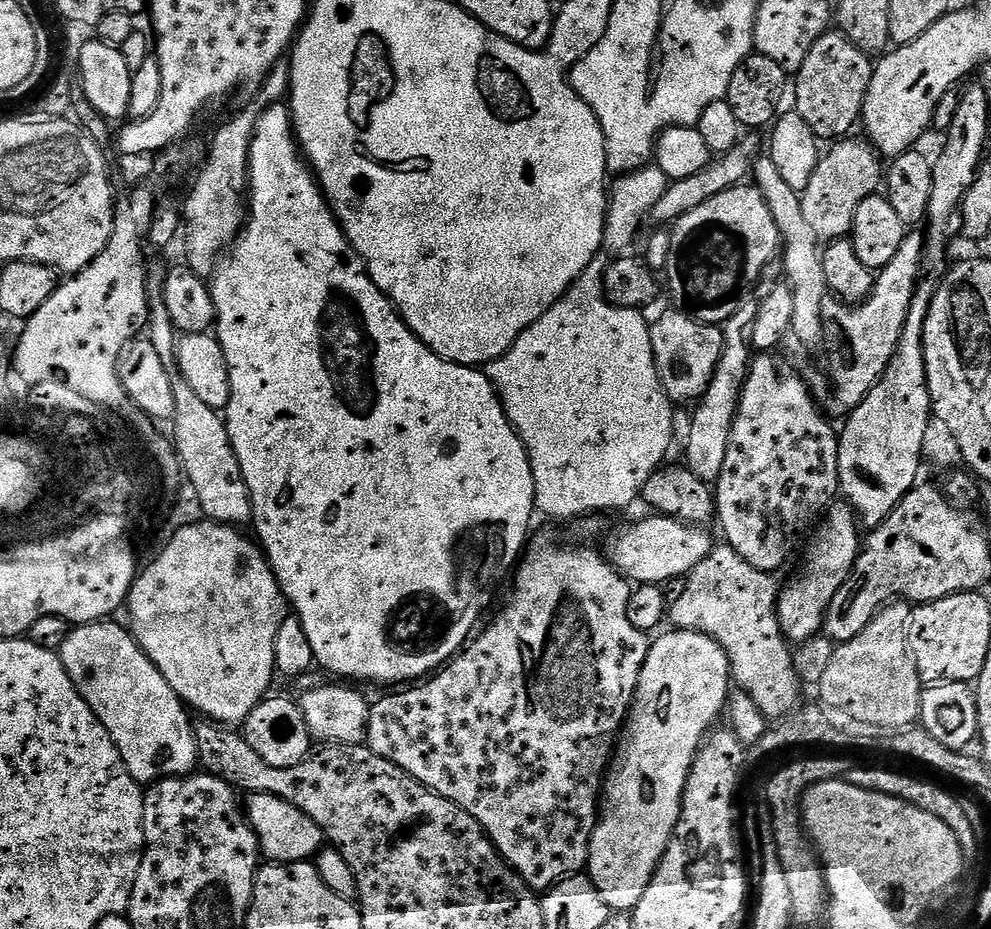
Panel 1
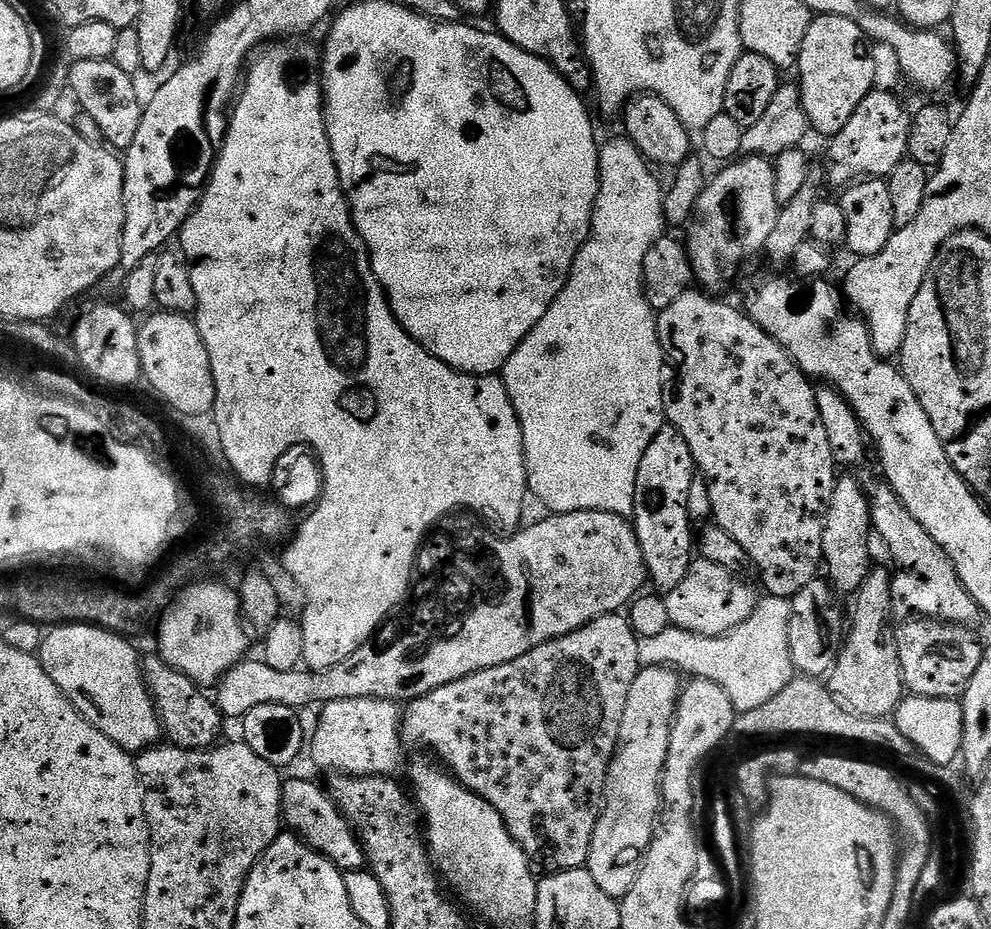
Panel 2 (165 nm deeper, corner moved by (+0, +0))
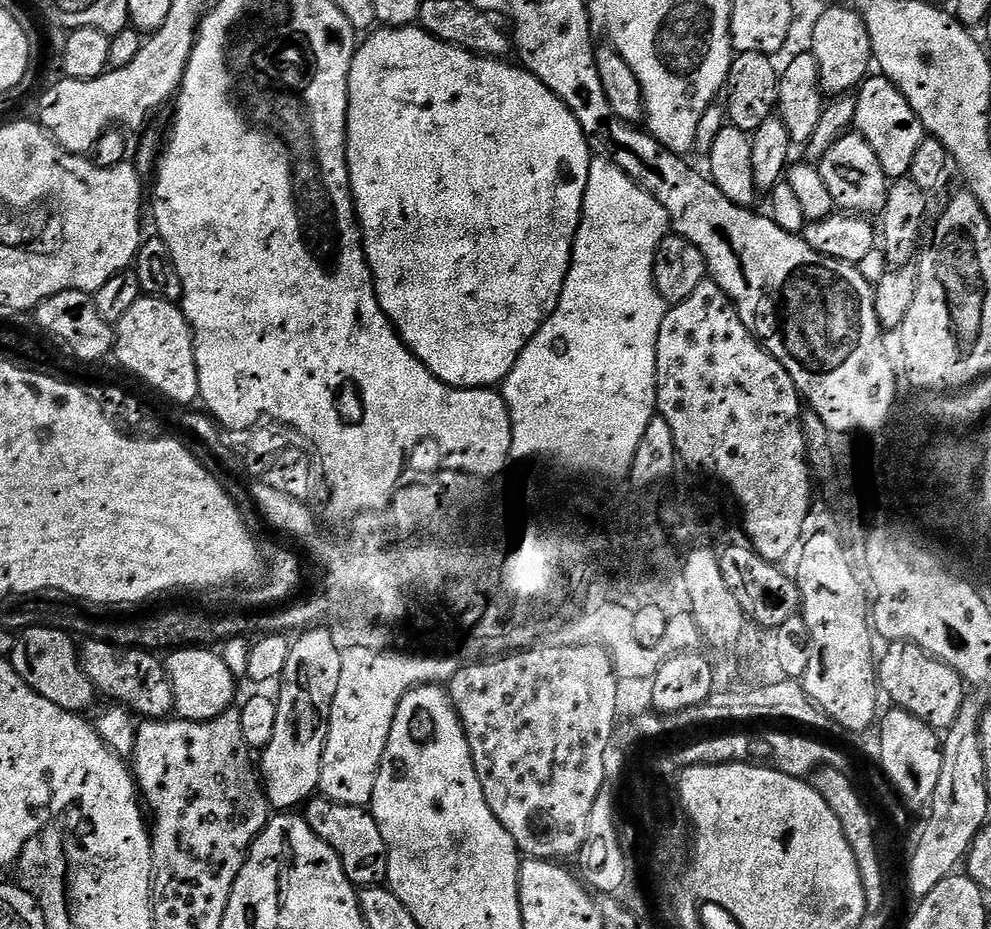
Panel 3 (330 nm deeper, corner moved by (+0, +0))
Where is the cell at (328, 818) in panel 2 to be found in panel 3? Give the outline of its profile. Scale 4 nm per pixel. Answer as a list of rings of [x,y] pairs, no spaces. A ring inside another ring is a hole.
[[[313,798],[307,801],[302,815],[308,825],[338,854],[350,882],[357,889],[379,888],[388,883],[388,847],[378,830],[378,822],[367,807],[346,806],[333,800]]]

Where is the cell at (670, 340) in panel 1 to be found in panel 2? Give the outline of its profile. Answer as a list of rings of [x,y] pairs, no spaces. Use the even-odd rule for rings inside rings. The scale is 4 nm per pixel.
[[[690,290],[657,315],[656,329],[666,361],[664,419],[678,430],[678,434],[682,434],[682,438],[686,438],[686,446],[690,446],[690,454],[694,458],[699,475],[708,483],[711,519],[718,526],[722,526],[722,530],[726,530],[726,534],[730,534],[730,538],[734,538],[734,542],[738,542],[742,550],[746,550],[746,554],[752,559],[755,575],[760,575],[760,580],[764,583],[764,592],[769,596],[791,601],[792,597],[806,586],[810,586],[812,580],[817,579],[819,572],[816,571],[821,571],[824,559],[822,538],[830,498],[834,494],[834,486],[838,479],[838,465],[832,457],[830,438],[826,438],[826,426],[822,426],[822,418],[818,414],[813,381],[788,357],[788,351],[777,340],[770,338],[770,334],[766,334],[752,321],[747,311],[740,309],[739,312],[734,305],[720,299],[724,298],[717,298],[704,290]]]

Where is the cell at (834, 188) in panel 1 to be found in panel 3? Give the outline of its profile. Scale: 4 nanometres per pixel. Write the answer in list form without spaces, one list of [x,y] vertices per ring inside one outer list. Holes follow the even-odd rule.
[[[883,74],[869,75],[860,85],[858,95],[858,114],[854,125],[855,131],[874,146],[874,154],[878,154],[878,162],[882,162],[882,170],[889,181],[903,180],[908,176],[910,166],[914,162],[914,153],[926,138],[926,133],[918,114],[914,114],[914,106]]]

